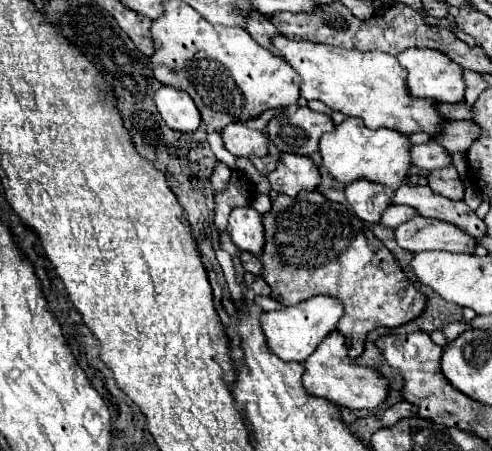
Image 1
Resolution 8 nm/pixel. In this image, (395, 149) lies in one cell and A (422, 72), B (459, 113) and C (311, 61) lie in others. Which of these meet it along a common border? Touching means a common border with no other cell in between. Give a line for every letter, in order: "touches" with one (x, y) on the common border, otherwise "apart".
A: apart
B: apart
C: touches (376, 127)

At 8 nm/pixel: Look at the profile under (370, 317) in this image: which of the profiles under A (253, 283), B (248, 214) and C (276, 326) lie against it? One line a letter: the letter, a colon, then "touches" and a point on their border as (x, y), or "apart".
A: touches (267, 284)
B: touches (264, 235)
C: touches (327, 295)

